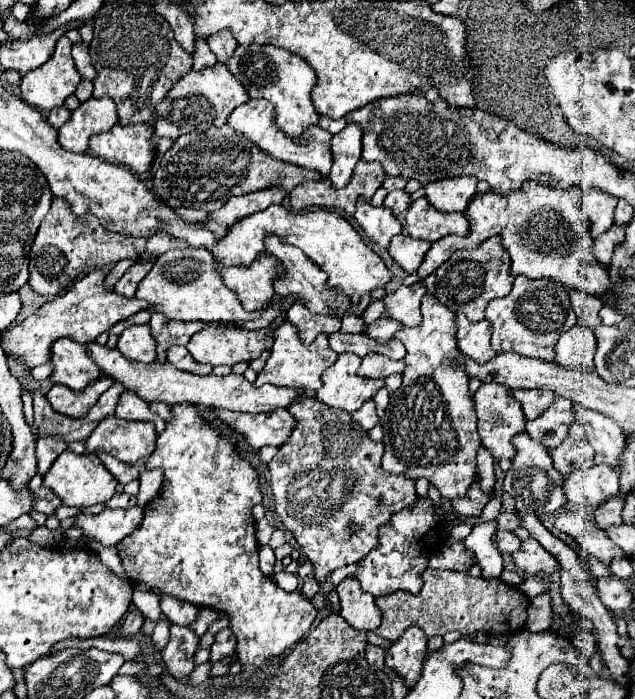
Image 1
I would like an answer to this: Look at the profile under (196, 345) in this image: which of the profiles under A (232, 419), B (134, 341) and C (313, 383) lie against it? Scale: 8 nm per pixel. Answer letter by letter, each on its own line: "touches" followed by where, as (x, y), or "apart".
A: apart
B: apart
C: touches (272, 339)

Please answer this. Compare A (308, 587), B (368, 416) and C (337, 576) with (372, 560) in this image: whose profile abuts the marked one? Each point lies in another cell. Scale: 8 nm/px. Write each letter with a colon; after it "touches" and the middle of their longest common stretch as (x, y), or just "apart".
A: apart
B: apart
C: touches (357, 569)

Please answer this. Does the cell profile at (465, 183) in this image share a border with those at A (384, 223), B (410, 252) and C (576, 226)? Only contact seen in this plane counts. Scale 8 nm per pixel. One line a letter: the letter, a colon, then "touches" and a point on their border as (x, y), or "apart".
A: apart
B: apart
C: touches (470, 202)

